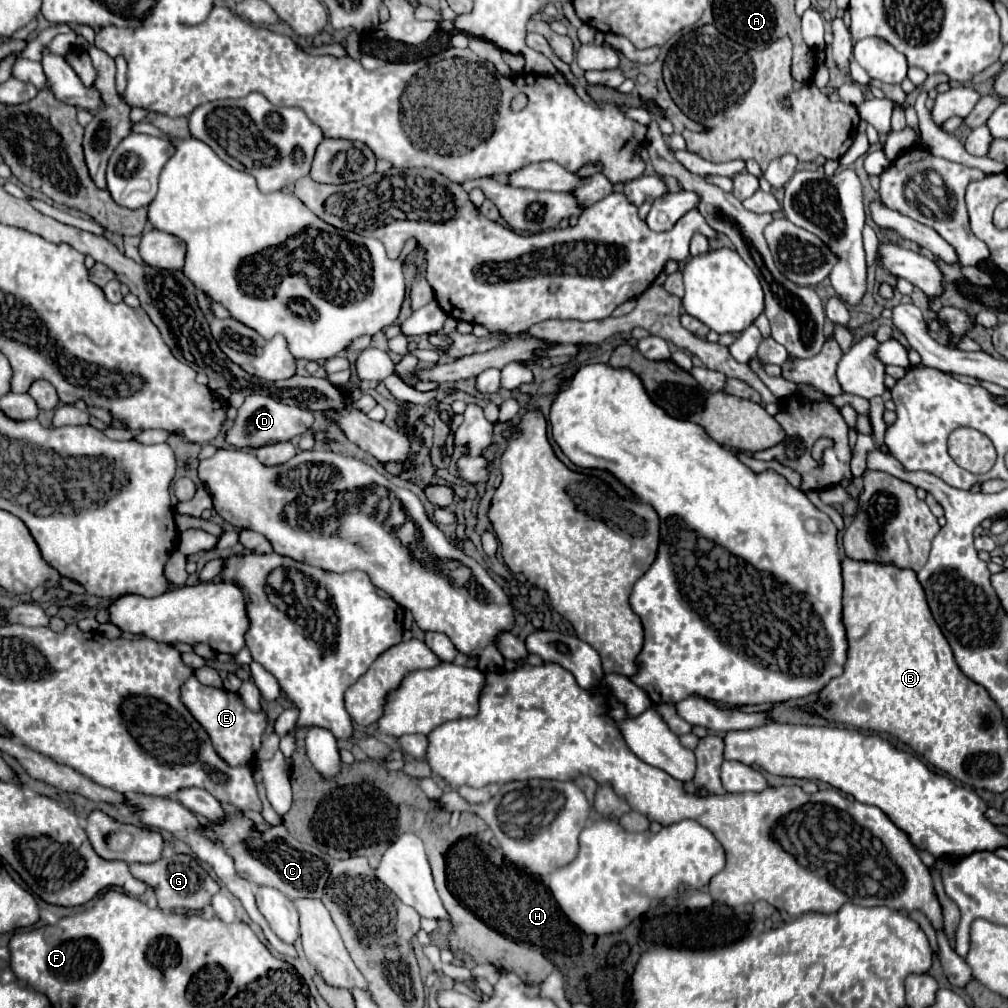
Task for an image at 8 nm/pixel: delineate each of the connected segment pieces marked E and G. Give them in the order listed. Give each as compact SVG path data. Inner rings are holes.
M189 677L181 687L181 701L191 711L191 715L205 727L205 731L213 741L215 751L227 765L231 767L247 765L259 753L261 735L267 729L267 713L263 709L251 711L243 705L243 699L239 697L239 693L201 685L195 677Z
M173 855L169 859L159 859L155 863L133 863L129 865L133 877L141 879L143 883L147 883L149 887L153 887L159 907L161 909L175 909L175 907L185 907L185 909L193 909L193 911L201 911L205 907L211 905L213 895L219 893L219 883L201 867L201 863L191 857L191 855Z

